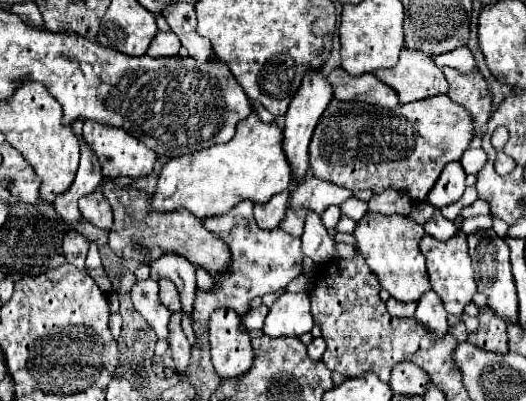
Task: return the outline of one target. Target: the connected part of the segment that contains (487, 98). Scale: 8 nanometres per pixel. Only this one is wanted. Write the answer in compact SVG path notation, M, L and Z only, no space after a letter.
M443 67L443 75L449 83L447 95L471 113L475 121L475 135L479 135L493 111L493 95L485 77L479 71L473 71L473 75L461 75L461 71L453 71L451 67Z

